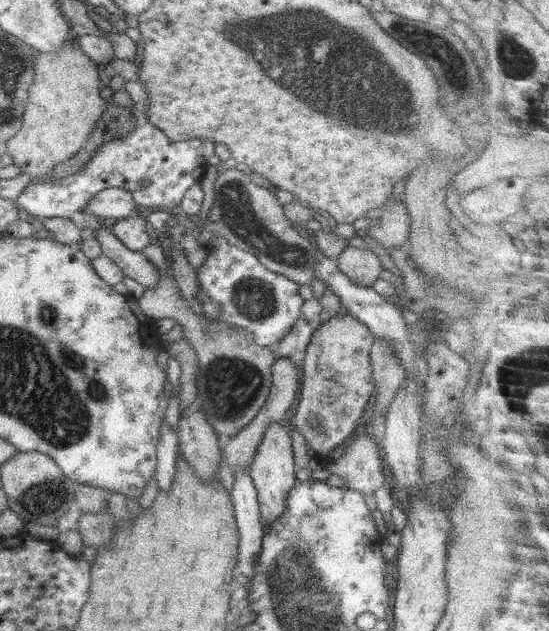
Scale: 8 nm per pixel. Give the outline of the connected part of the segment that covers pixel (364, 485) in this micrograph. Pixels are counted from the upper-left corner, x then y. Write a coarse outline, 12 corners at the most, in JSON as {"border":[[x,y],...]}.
{"border":[[370,430],[345,444],[329,466],[346,488],[372,496],[387,486]]}

